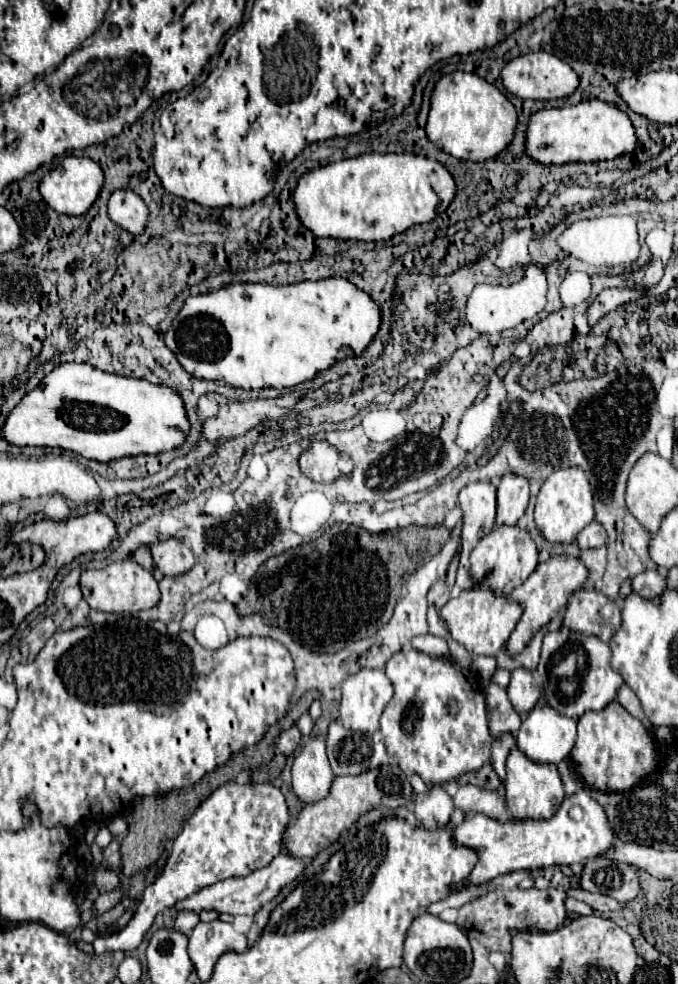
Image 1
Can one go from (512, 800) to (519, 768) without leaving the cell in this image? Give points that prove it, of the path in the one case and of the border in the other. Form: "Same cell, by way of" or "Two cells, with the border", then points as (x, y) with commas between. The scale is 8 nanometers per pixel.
Same cell, by way of (511, 800)

